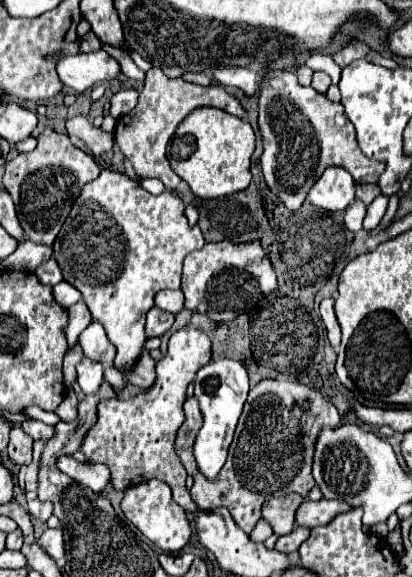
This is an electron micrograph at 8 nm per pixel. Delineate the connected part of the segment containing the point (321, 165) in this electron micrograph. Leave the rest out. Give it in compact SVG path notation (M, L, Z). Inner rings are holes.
M271 70L259 82L259 130L263 138L263 154L261 154L261 168L263 178L269 190L283 202L287 210L299 210L307 198L307 192L313 184L321 178L321 174L331 166L345 168L357 184L377 184L379 176L385 170L383 162L367 158L357 144L357 134L353 124L347 120L343 106L333 104L325 94L315 90L303 88L297 82L297 74L291 70Z

